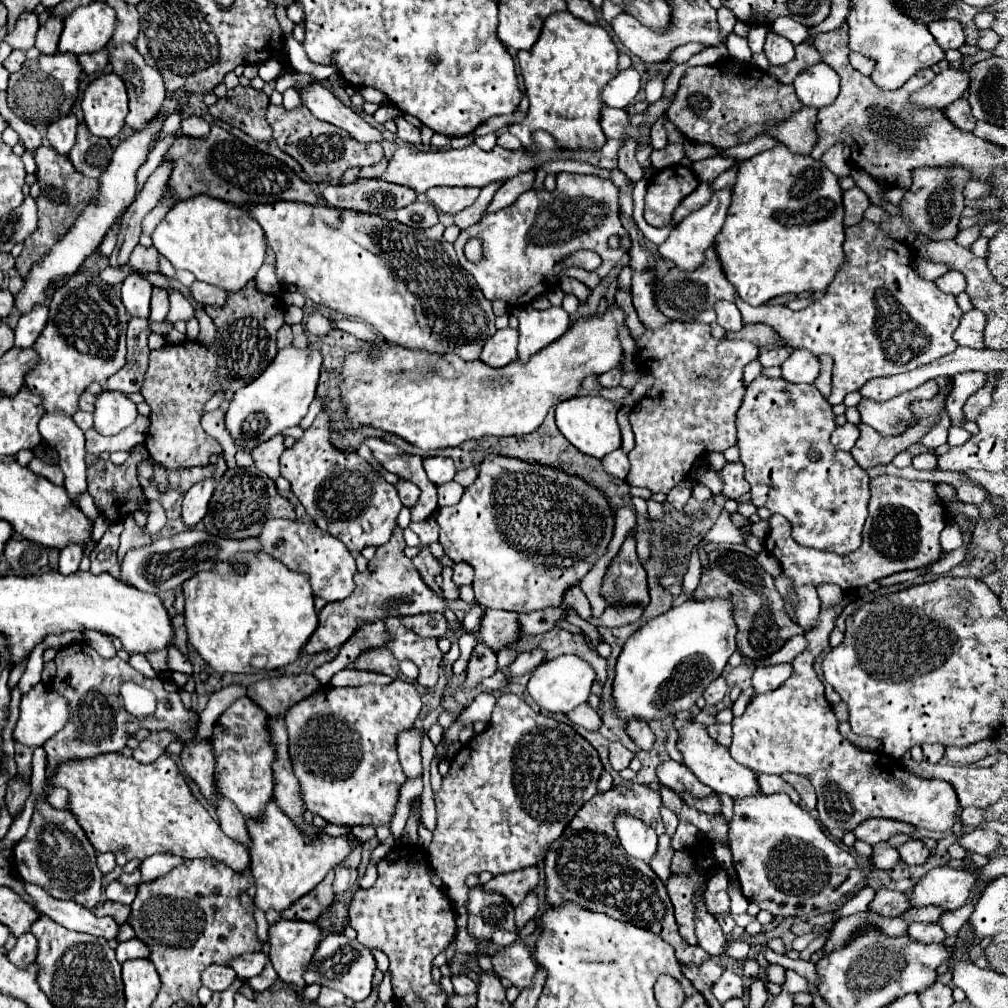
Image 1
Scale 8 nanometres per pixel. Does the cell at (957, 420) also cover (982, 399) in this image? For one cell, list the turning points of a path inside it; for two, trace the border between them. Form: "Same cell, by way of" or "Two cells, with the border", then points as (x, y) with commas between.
Two cells, with the border (967, 419), (964, 411), (966, 402), (970, 399), (970, 396), (973, 396), (978, 390), (980, 390), (980, 388), (983, 388), (986, 385), (988, 376)

